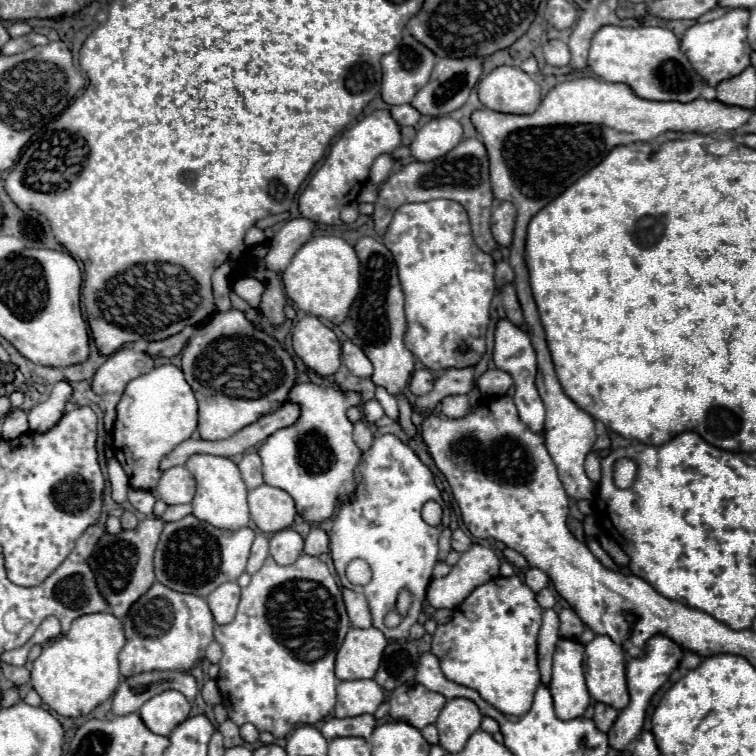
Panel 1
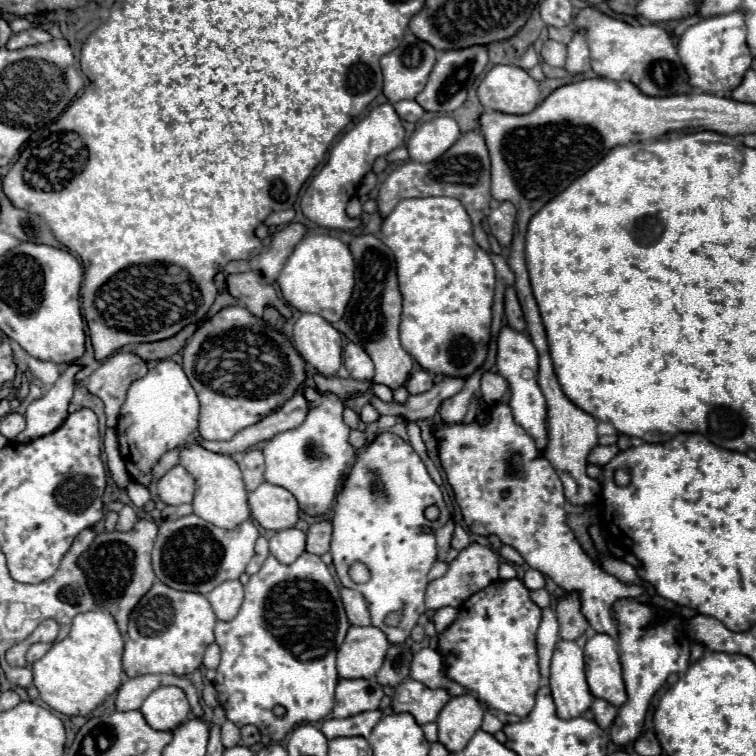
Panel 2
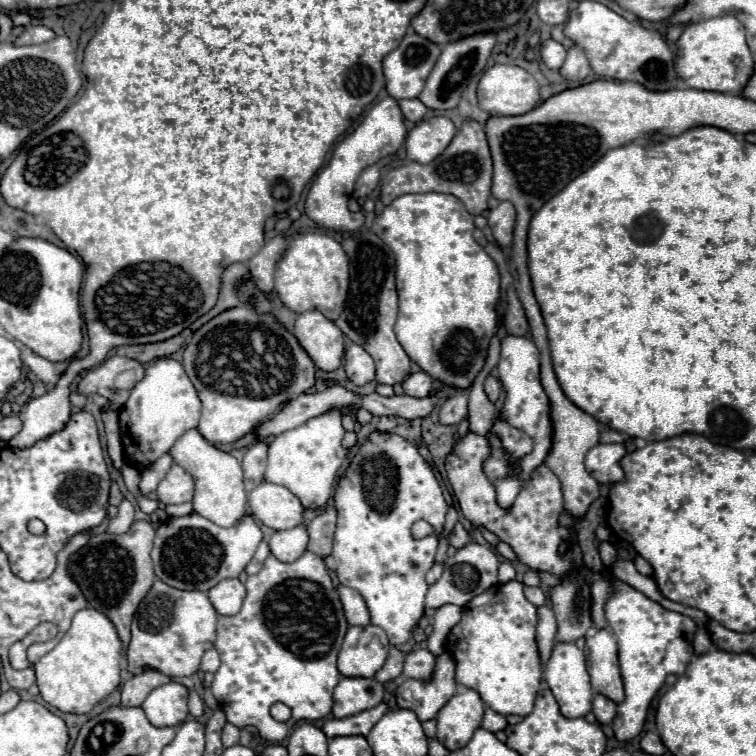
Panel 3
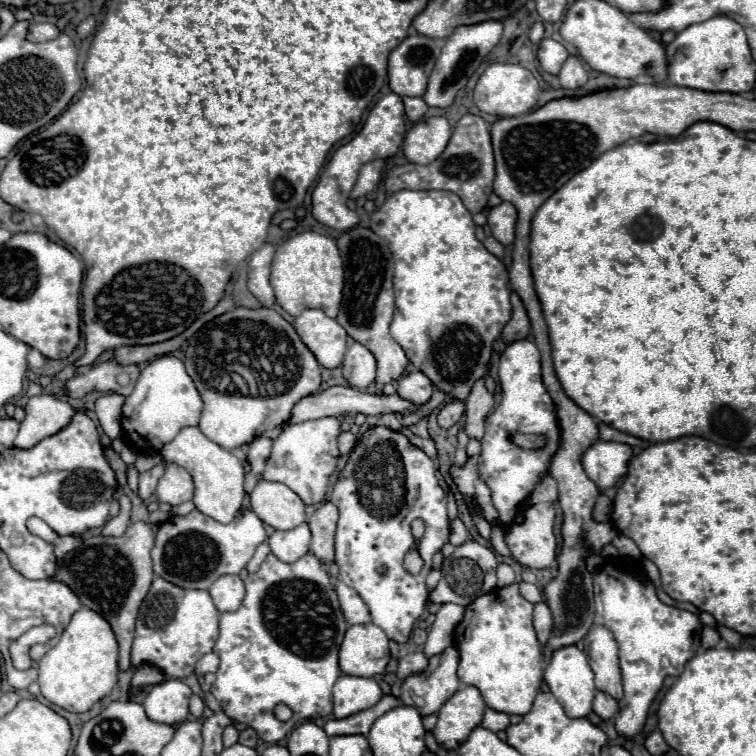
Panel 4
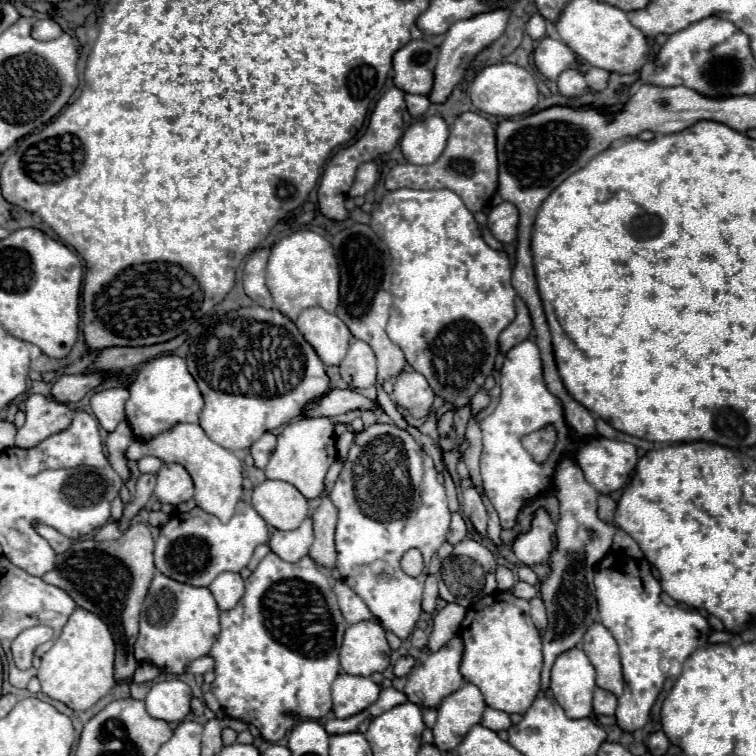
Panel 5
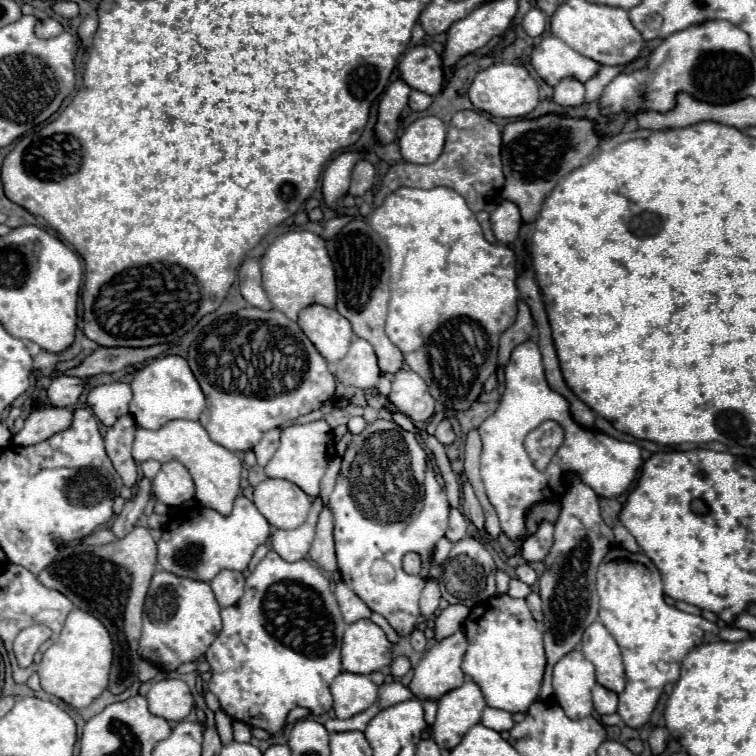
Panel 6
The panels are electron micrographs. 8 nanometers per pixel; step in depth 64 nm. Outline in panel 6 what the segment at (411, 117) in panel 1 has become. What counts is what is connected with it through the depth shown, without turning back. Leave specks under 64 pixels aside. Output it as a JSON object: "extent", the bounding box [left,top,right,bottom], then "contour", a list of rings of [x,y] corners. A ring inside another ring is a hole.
{"extent":[408,90,432,112],"contour":[[[412,90],[412,92],[410,92],[410,102],[408,102],[408,106],[410,106],[414,112],[422,112],[422,110],[426,110],[430,104],[432,104],[432,96],[428,96],[428,94],[424,94],[424,92],[418,92],[418,90]]]}

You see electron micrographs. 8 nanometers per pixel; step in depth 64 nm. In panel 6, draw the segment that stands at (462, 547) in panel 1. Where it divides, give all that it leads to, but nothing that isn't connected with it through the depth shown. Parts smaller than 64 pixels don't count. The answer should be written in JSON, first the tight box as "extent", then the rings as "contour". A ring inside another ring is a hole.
{"extent":[446,510,466,544],"contour":[[[450,510],[450,528],[446,532],[446,538],[454,544],[462,538],[466,538],[466,520],[460,510]]]}

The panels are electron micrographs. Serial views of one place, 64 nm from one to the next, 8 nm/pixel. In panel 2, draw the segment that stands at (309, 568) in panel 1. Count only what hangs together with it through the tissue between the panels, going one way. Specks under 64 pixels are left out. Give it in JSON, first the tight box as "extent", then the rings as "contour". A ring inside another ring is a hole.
{"extent":[214,552,350,742],"contour":[[[304,552],[288,566],[280,564],[274,556],[268,556],[260,572],[250,576],[250,582],[244,586],[244,602],[236,618],[230,622],[218,622],[214,630],[216,644],[222,652],[214,688],[228,720],[238,728],[254,724],[262,734],[280,742],[296,724],[326,718],[334,708],[334,688],[338,684],[336,648],[340,648],[348,628],[350,622],[346,618],[340,592],[320,556]],[[274,706],[284,706],[286,714],[276,716]]]}

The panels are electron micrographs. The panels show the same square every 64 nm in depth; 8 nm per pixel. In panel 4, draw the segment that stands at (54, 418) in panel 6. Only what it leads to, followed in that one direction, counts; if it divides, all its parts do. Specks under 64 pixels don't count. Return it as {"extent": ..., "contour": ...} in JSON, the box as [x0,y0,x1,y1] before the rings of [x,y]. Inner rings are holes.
{"extent":[14,394,74,448],"contour":[[[40,394],[32,396],[24,406],[24,422],[14,440],[16,448],[32,448],[40,440],[60,432],[74,416],[74,408],[64,396]]]}

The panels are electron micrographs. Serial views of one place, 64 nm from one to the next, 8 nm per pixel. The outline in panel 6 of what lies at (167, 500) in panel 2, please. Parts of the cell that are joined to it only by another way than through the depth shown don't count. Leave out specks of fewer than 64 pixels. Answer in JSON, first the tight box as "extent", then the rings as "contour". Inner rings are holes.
{"extent":[152,460,194,506],"contour":[[[176,460],[162,464],[152,480],[152,490],[158,502],[166,506],[180,506],[194,498],[194,482],[190,472]]]}

